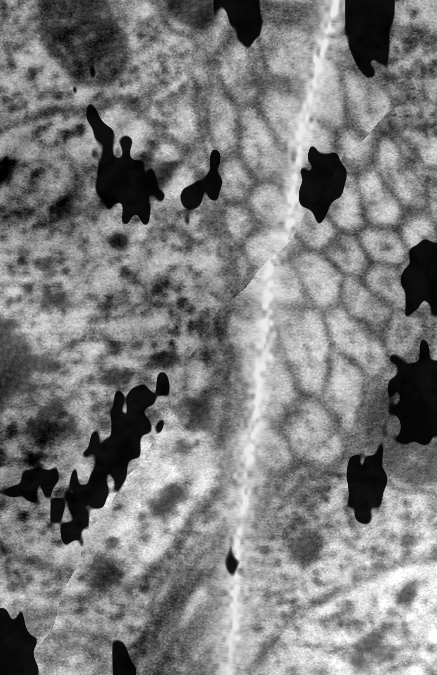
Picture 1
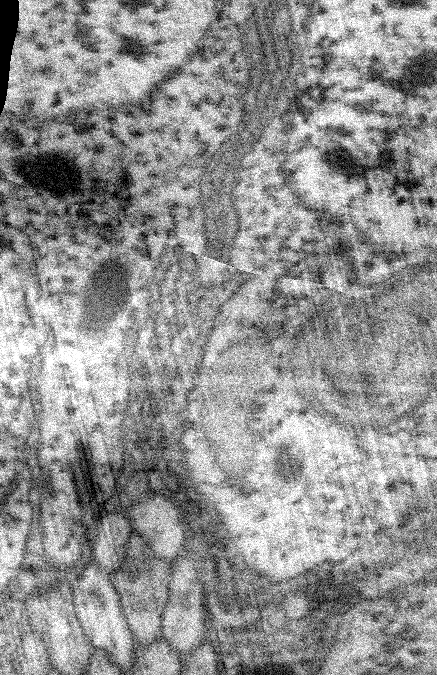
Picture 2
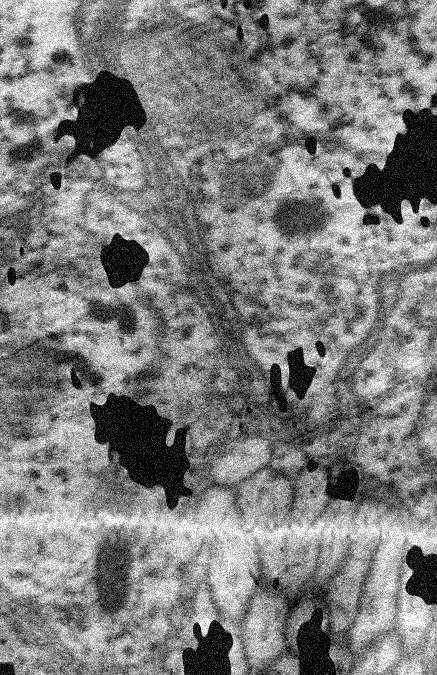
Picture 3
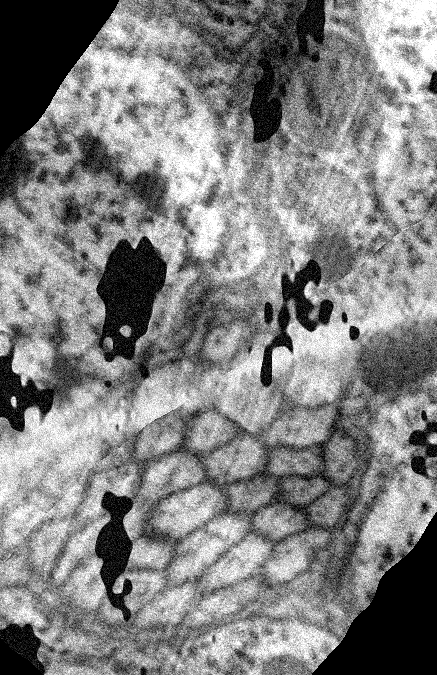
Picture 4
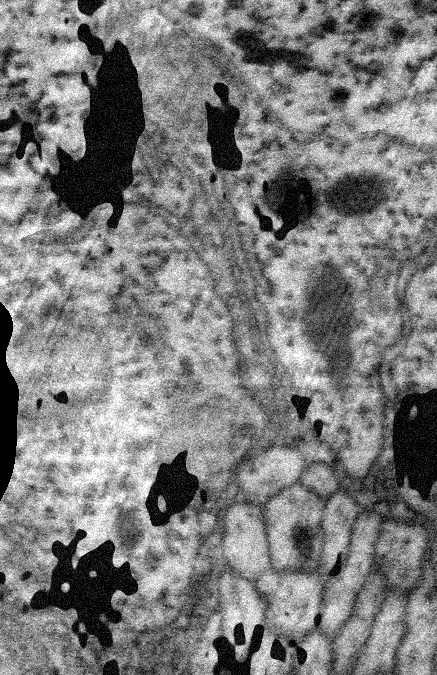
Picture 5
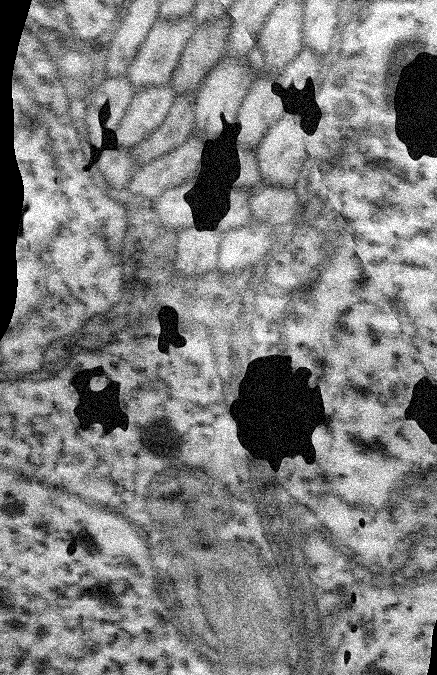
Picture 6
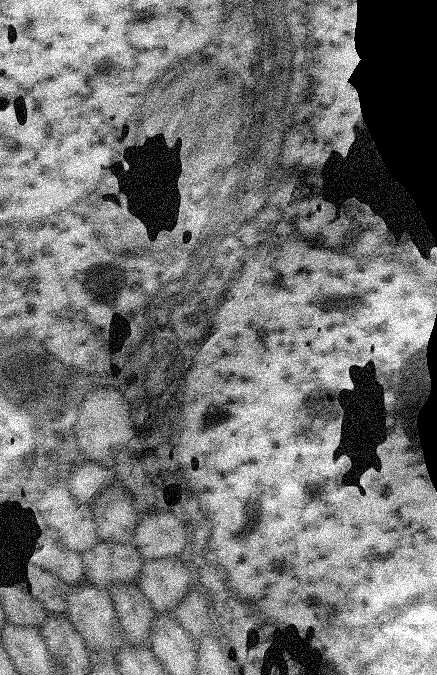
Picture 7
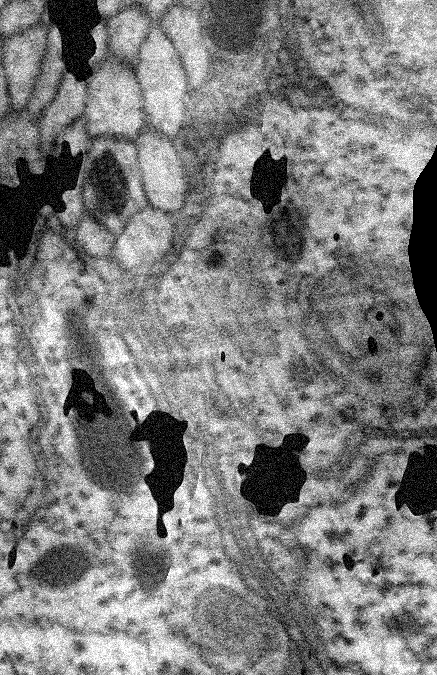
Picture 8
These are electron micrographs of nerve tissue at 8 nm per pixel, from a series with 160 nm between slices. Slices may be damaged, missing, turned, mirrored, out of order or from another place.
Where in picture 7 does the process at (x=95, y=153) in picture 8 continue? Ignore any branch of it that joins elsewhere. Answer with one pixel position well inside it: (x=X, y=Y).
(x=113, y=514)

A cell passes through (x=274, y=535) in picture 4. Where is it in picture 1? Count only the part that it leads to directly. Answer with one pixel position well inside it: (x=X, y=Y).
(x=382, y=244)

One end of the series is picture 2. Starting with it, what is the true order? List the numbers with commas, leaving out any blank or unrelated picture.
2, 8, 5, 3, 6, 7, 4, 1

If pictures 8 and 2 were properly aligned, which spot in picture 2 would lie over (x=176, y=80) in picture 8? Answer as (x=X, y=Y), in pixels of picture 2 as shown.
(x=214, y=654)

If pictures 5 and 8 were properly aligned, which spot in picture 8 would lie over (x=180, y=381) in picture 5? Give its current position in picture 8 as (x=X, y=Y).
(x=256, y=314)

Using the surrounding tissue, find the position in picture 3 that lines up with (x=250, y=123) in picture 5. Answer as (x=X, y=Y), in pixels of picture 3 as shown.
(x=260, y=115)

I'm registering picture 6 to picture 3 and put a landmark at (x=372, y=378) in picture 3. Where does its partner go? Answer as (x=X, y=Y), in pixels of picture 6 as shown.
(x=102, y=273)

